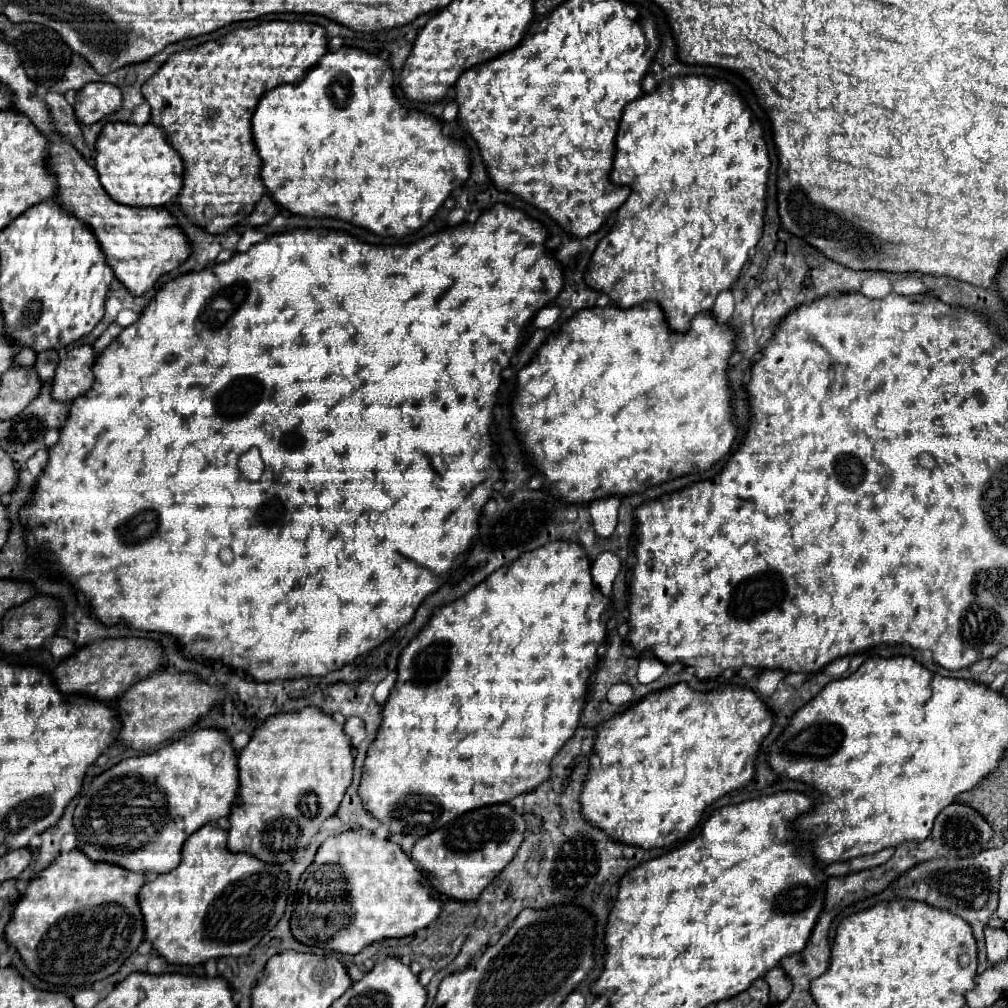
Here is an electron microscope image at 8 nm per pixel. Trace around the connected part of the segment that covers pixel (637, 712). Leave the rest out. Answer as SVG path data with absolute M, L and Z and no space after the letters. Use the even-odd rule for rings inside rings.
M676 683L654 691L596 731L594 753L600 757L600 767L590 769L586 777L580 797L582 813L622 843L642 849L672 845L690 833L706 807L754 779L758 749L772 727L772 709L750 687L722 685L714 691L694 691L688 683Z

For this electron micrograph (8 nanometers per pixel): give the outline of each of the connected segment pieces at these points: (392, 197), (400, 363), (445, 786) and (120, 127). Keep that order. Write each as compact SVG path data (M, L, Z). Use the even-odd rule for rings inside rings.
M342 47L338 51L328 51L320 59L320 63L312 71L308 71L308 75L298 85L280 85L280 87L268 91L268 95L264 95L264 99L260 99L260 103L254 111L252 135L254 135L254 143L256 143L256 149L260 151L260 159L262 159L260 175L264 179L268 193L274 197L274 201L278 205L286 207L288 211L292 211L296 215L336 217L336 219L354 223L358 227L364 227L376 235L402 237L402 235L408 235L408 233L424 227L432 219L436 209L444 203L444 199L470 177L470 149L468 149L468 145L462 139L456 139L456 137L442 133L442 121L436 119L434 115L404 107L394 93L394 69L390 65L390 59L384 59L380 55L368 53L368 51L358 49L358 47Z
M496 203L492 209L484 211L474 223L464 221L456 227L447 227L428 235L428 237L421 238L412 245L372 245L372 243L364 243L364 241L356 239L354 235L350 235L346 231L314 233L310 229L294 229L294 231L276 233L270 239L252 245L246 253L236 253L226 263L216 263L210 269L202 269L196 273L186 273L176 279L170 279L158 291L154 301L142 311L140 321L136 325L122 329L122 333L116 337L116 341L110 343L100 353L100 357L94 363L94 375L96 375L94 387L72 403L68 421L60 429L60 441L48 449L50 463L46 465L44 473L40 475L36 491L22 513L24 525L28 529L32 529L38 545L44 545L44 549L48 551L48 559L40 555L40 561L50 565L52 569L54 569L54 563L58 561L60 567L54 571L64 573L76 587L80 587L86 593L90 605L96 611L96 617L102 623L126 623L134 629L170 633L184 645L184 655L196 657L196 659L212 659L212 661L222 659L230 667L242 667L244 671L250 671L250 675L256 681L322 677L322 675L354 661L358 655L368 653L374 647L382 645L400 627L404 627L412 621L420 603L440 587L438 577L452 569L456 559L470 549L472 539L478 535L478 519L482 515L484 505L492 499L494 483L502 475L498 461L496 461L496 459L500 459L500 455L494 453L496 443L492 441L492 435L490 435L490 425L494 423L492 413L494 413L494 405L496 405L496 393L502 385L502 371L510 365L510 359L524 345L524 339L526 339L526 333L528 333L528 327L530 327L530 321L534 319L534 315L544 305L552 303L564 287L562 265L546 247L546 239L550 239L550 235L546 231L544 223L528 217L522 209L514 209L504 203ZM196 323L202 323L200 331L196 331ZM250 447L260 449L260 455L266 465L264 475L258 481L248 481L238 471L238 459ZM226 547L234 555L230 563L224 563L220 559L220 551Z
M566 541L546 543L544 547L528 551L520 559L500 567L482 583L478 583L474 589L470 589L464 597L434 609L428 625L400 653L398 661L400 675L388 701L384 703L380 733L368 749L368 757L364 761L364 771L362 771L362 783L358 789L364 807L376 819L380 819L390 829L390 833L410 833L416 839L424 837L430 831L444 827L448 821L456 819L464 811L472 811L492 803L508 803L516 795L528 793L548 779L548 775L552 773L550 761L560 753L560 747L564 747L564 743L572 739L572 735L576 733L580 711L584 709L592 677L590 667L598 665L598 649L606 643L606 621L602 619L602 615L604 611L612 609L612 601L594 585L590 569L592 569L592 559L578 543L566 543Z
M106 123L96 141L94 167L106 193L116 203L130 207L164 207L178 197L184 181L184 165L178 151L168 143L164 129L154 123Z

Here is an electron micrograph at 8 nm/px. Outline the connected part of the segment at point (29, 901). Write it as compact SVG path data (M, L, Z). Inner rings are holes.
M76 849L60 853L50 867L36 873L30 887L22 893L14 907L12 921L6 927L6 941L18 949L24 963L46 983L92 985L114 975L144 941L146 927L138 901L144 883L146 875L136 875L136 871L124 871L122 867L108 867L108 863L92 863L92 859L84 859Z

